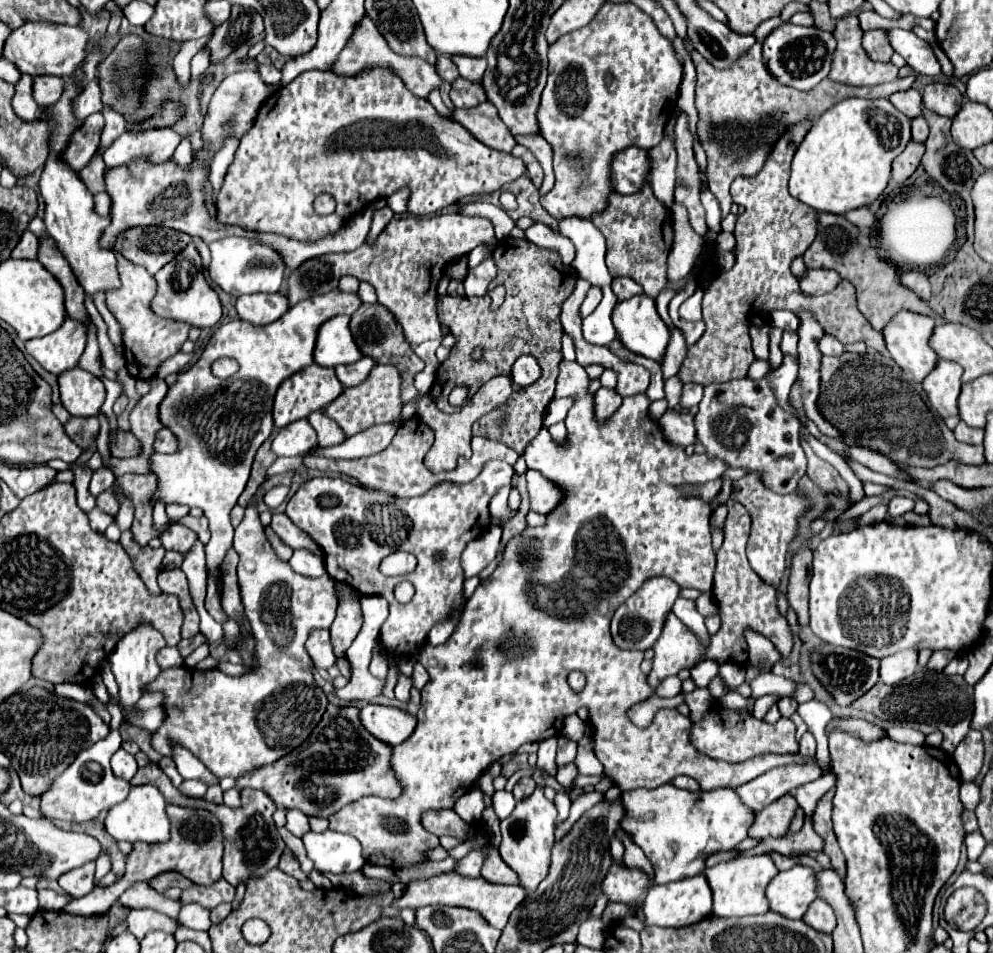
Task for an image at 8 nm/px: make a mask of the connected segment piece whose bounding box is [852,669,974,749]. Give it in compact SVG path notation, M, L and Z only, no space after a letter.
M918 669L910 681L902 681L898 685L884 685L878 681L860 701L854 701L852 707L864 709L872 713L874 717L880 717L884 723L904 723L904 721L916 721L916 723L932 723L940 725L940 731L944 733L946 745L956 749L956 745L966 737L970 731L972 721L972 687L960 677L952 675L946 677L942 671L922 671Z

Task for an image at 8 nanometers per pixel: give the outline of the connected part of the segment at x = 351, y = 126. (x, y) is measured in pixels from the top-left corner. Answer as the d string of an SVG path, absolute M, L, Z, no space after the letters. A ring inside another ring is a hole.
M374 67L374 69L364 69L352 77L348 75L336 75L332 71L320 71L320 69L314 69L314 71L306 71L306 73L300 73L292 83L288 83L286 87L274 91L266 101L264 105L260 107L258 111L258 117L252 125L252 129L240 139L240 145L236 149L236 155L234 155L234 161L232 165L228 167L228 173L224 177L224 183L218 191L218 201L216 201L216 209L218 209L218 221L220 223L226 223L226 225L238 225L238 227L244 227L244 229L250 229L250 231L270 231L270 233L278 233L278 235L286 235L286 237L292 237L292 239L306 239L306 241L314 241L314 239L320 239L324 235L330 235L330 233L336 233L342 225L344 225L344 219L348 221L350 215L356 215L360 213L368 203L372 203L374 199L386 199L390 197L392 193L408 187L410 189L410 199L408 199L408 213L412 215L432 215L432 213L438 213L442 207L446 205L452 205L456 203L460 197L464 195L476 195L476 193L492 193L492 191L498 191L504 183L524 175L526 167L520 159L508 155L508 153L500 153L500 151L494 151L490 147L486 147L484 143L480 143L478 139L472 137L472 133L468 133L460 123L452 121L452 119L444 119L426 99L420 99L416 97L412 91L408 91L408 87L400 81L400 77L396 73L392 73L392 69L388 67ZM320 193L330 193L330 195L338 195L338 207L332 215L328 217L318 217L314 213L314 199L320 195Z

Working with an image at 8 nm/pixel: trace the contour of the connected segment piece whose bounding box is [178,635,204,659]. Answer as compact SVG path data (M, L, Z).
M196 635L194 639L182 639L180 643L178 643L178 651L180 651L180 655L186 659L196 647L200 647L204 643L204 637L202 635Z

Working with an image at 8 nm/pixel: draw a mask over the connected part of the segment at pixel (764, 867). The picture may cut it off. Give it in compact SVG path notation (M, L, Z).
M752 855L752 857L738 857L728 863L718 863L704 871L712 893L714 893L714 915L718 917L744 917L744 915L760 915L766 913L768 901L764 889L768 881L778 873L774 861L768 855Z

